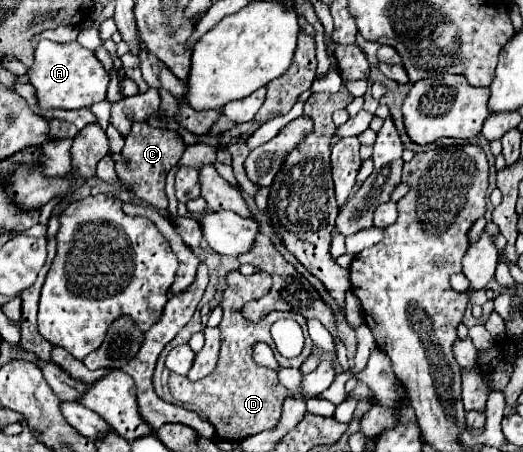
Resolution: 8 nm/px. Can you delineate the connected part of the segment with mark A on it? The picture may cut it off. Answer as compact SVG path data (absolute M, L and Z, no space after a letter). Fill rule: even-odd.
M41 39L35 45L35 63L27 69L29 83L35 87L39 107L49 109L83 109L91 107L105 99L109 75L103 65L97 61L93 51L85 49L77 41L73 43L55 43Z

